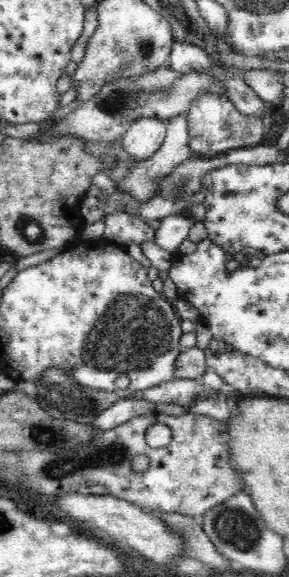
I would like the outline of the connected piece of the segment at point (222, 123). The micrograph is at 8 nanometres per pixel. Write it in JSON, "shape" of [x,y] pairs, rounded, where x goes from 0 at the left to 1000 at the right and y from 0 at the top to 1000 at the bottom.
{"shape":[[[713,161],[671,172],[640,205],[657,236],[657,260],[682,269],[740,272],[754,265],[896,251],[910,241],[913,218],[903,206],[844,199],[789,168],[775,172],[744,161]]]}

